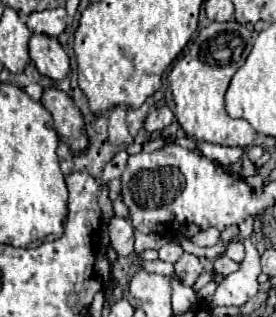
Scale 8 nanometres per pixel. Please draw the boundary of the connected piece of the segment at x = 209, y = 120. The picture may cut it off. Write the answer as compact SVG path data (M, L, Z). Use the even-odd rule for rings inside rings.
M212 22L210 26L202 28L200 34L194 38L190 50L174 64L172 72L168 74L168 84L174 94L176 104L176 120L186 136L192 136L202 142L212 142L220 146L250 146L256 138L256 130L246 120L232 120L224 110L224 94L234 72L246 62L252 50L252 36L250 32L232 22Z

